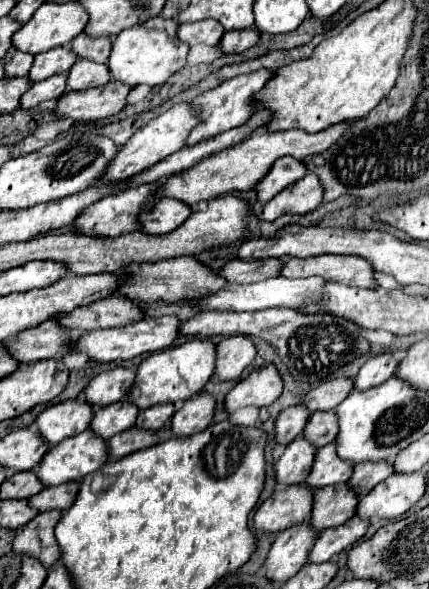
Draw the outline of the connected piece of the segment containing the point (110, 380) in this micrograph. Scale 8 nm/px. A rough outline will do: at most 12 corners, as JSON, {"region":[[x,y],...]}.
{"region":[[116,367],[88,383],[82,393],[92,407],[124,399],[132,369]]}

